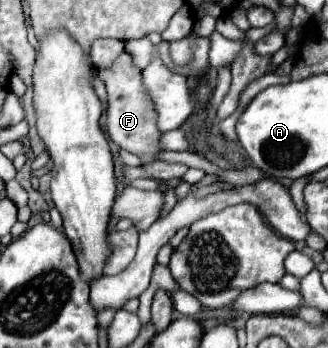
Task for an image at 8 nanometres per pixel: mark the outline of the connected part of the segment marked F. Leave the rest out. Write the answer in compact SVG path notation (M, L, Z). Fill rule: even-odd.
M122 52L108 68L98 70L98 78L104 82L108 92L108 136L120 148L136 154L142 160L142 166L156 160L162 152L160 138L162 132L156 126L156 114L152 102L146 102L146 95L142 83L142 70L132 64L132 56Z

